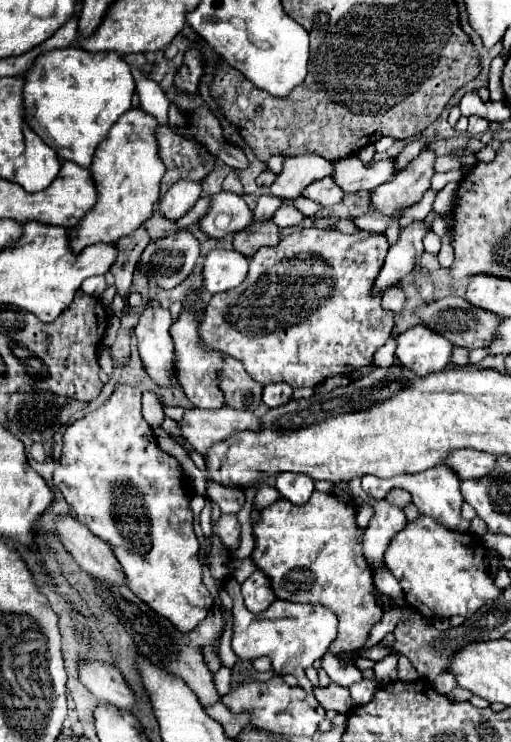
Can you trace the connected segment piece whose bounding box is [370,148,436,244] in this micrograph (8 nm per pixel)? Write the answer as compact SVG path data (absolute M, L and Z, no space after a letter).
M422 150L418 158L414 158L406 170L398 172L398 176L394 176L392 180L388 180L386 184L378 186L372 192L370 198L370 206L388 216L388 228L386 228L386 238L394 244L394 240L398 240L400 236L400 222L398 222L398 212L416 204L422 194L430 188L430 178L434 176L434 160L436 154L432 150Z

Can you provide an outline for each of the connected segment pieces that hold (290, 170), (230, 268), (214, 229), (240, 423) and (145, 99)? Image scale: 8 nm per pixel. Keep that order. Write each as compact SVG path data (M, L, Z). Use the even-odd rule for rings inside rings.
M316 154L290 156L284 160L282 172L276 176L274 184L270 186L270 192L272 196L282 200L298 198L306 186L330 176L332 170L333 162L322 160Z
M210 250L202 266L204 292L216 294L242 284L248 272L248 260L236 250Z
M218 192L210 198L210 206L202 218L198 218L198 228L208 238L224 238L230 232L240 232L252 222L252 212L234 192Z
M234 408L218 410L186 410L178 422L180 434L188 440L200 454L210 448L214 442L222 442L240 430L258 430L260 418L254 412L238 412Z
M132 70L134 78L136 78L136 92L140 94L140 102L142 102L142 108L146 114L150 116L156 116L158 124L168 124L168 98L164 94L164 90L154 84L152 80L148 80L146 76L140 74L140 70Z

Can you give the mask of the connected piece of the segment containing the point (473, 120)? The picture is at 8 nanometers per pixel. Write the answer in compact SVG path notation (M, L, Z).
M470 116L468 120L470 120L470 122L468 122L466 132L468 132L468 134L472 134L472 136L486 132L486 128L490 126L490 122L488 122L488 120L484 120L484 118L480 118L480 116Z

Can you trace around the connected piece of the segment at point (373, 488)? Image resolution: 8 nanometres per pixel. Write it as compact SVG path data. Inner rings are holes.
M434 466L426 472L418 472L418 474L398 474L392 478L376 478L376 476L364 476L362 478L362 488L364 492L368 492L374 498L384 498L388 490L392 488L404 488L412 494L412 502L416 504L420 514L428 514L434 516L436 520L440 520L446 528L450 530L458 530L458 532L468 532L468 522L460 516L460 508L462 508L462 494L460 494L460 478L450 472L446 466Z

